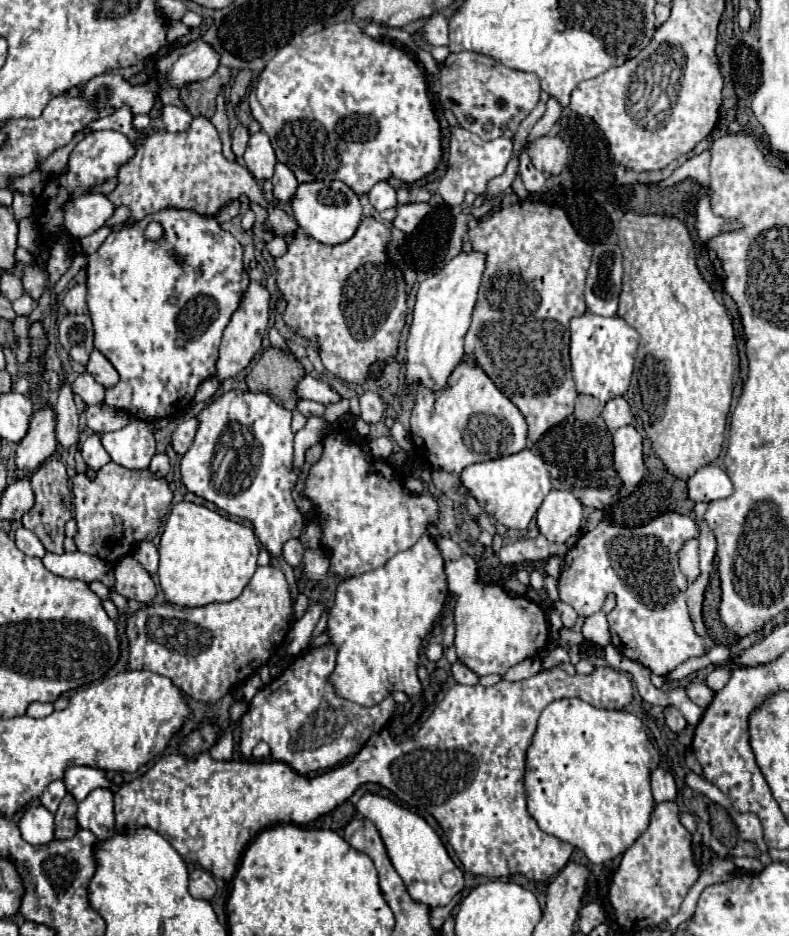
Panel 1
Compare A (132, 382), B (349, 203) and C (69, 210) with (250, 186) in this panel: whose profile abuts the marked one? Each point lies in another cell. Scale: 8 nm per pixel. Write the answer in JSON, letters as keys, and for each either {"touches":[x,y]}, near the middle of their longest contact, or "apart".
{"A":{"touches":[168,208]},"B":{"touches":[295,220]},"C":{"touches":[109,200]}}

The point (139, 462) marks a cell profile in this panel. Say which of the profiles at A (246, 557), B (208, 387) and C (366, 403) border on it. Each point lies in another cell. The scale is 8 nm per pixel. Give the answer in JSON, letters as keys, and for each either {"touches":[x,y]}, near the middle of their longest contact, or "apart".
{"A":"apart","B":"apart","C":"apart"}

